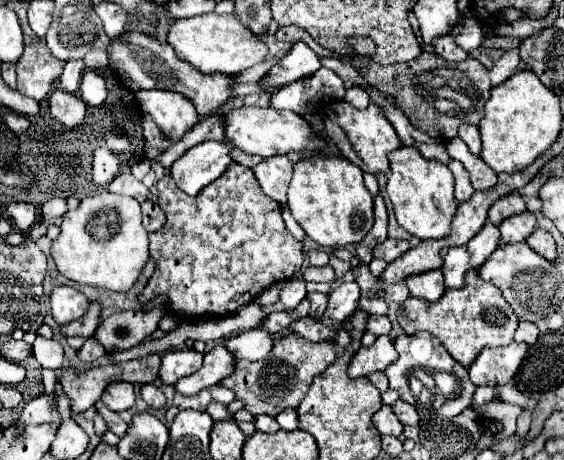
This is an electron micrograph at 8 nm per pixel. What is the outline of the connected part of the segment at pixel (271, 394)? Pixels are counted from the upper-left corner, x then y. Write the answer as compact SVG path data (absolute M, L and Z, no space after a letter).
M285 335L275 339L267 359L249 365L241 365L241 361L237 361L233 373L225 377L221 385L233 389L237 393L237 399L245 401L245 409L249 413L253 415L265 413L275 417L285 407L297 407L305 397L313 377L323 373L335 359L337 359L337 351L331 339L313 343L301 335Z

